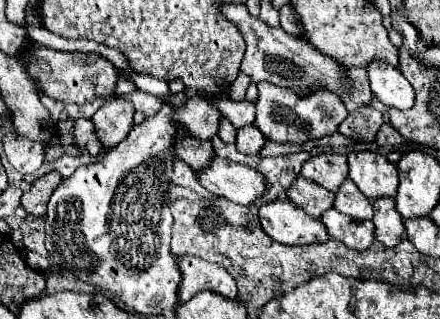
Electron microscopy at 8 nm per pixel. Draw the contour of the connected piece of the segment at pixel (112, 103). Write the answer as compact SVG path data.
M122 96L108 98L92 116L98 138L106 148L114 148L118 142L122 142L130 134L134 126L132 118L134 118L134 106Z

